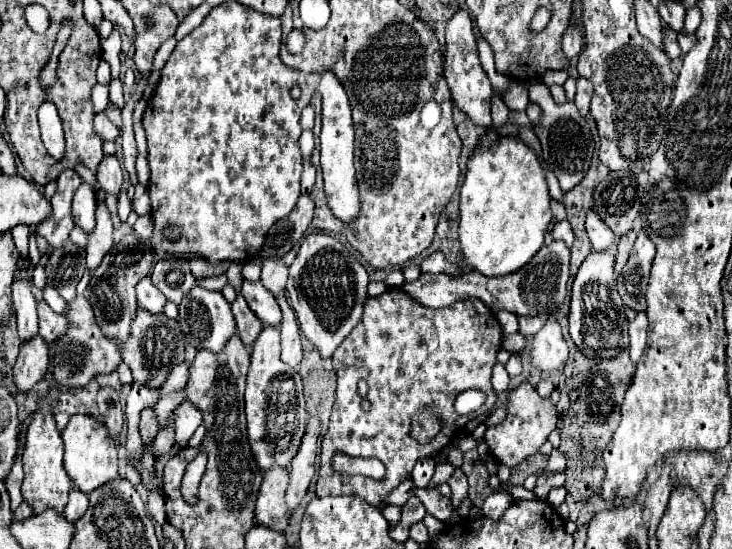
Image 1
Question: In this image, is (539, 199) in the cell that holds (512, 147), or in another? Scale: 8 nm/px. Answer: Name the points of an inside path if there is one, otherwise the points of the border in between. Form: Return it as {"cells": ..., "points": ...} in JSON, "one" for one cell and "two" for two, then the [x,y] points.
{"cells":"one","points":[[522,195]]}

